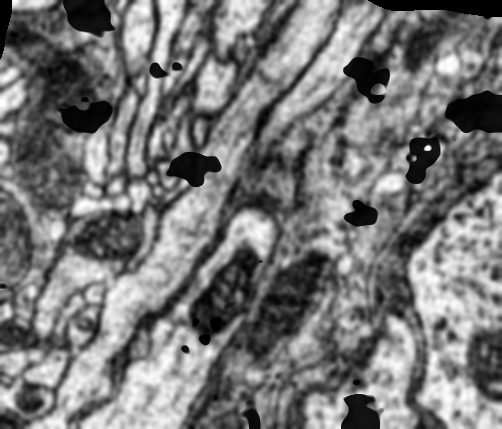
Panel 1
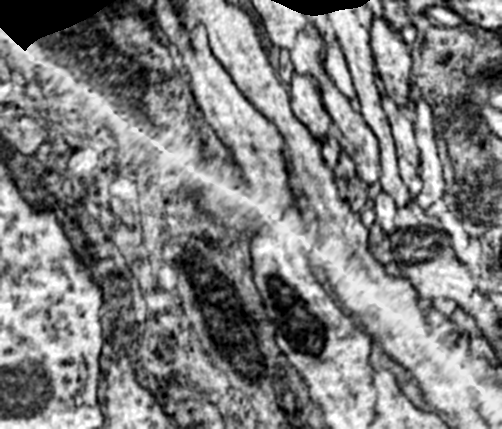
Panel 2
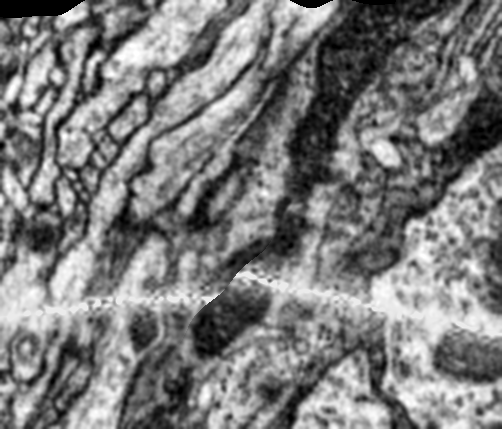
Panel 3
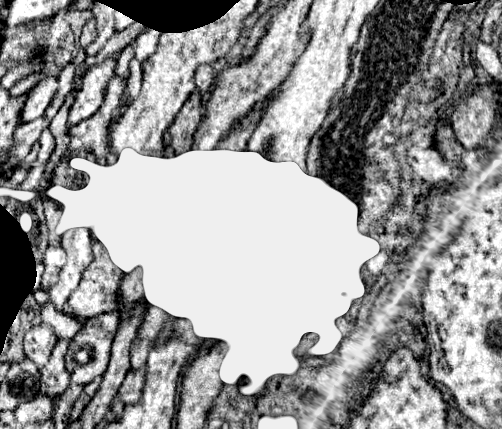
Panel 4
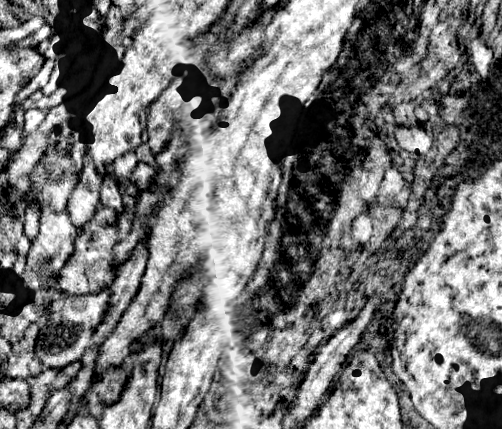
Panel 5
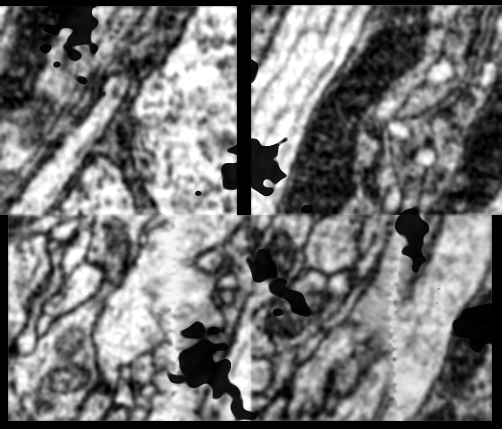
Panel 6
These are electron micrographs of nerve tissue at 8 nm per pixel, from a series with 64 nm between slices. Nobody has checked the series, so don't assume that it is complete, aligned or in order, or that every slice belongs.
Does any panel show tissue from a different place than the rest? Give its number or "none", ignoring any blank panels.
none

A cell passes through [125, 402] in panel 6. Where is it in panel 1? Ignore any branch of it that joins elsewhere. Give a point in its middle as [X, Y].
[141, 193]

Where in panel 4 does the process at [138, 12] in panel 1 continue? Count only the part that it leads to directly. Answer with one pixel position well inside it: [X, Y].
[90, 97]

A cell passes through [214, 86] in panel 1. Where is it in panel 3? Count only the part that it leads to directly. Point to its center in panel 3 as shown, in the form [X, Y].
[131, 119]

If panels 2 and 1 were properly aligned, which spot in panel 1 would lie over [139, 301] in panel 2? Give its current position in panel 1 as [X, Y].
[376, 286]

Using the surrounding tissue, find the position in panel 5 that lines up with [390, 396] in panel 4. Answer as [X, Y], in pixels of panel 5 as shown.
[346, 389]

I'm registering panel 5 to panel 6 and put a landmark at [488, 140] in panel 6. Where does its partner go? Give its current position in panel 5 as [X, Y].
[485, 126]

